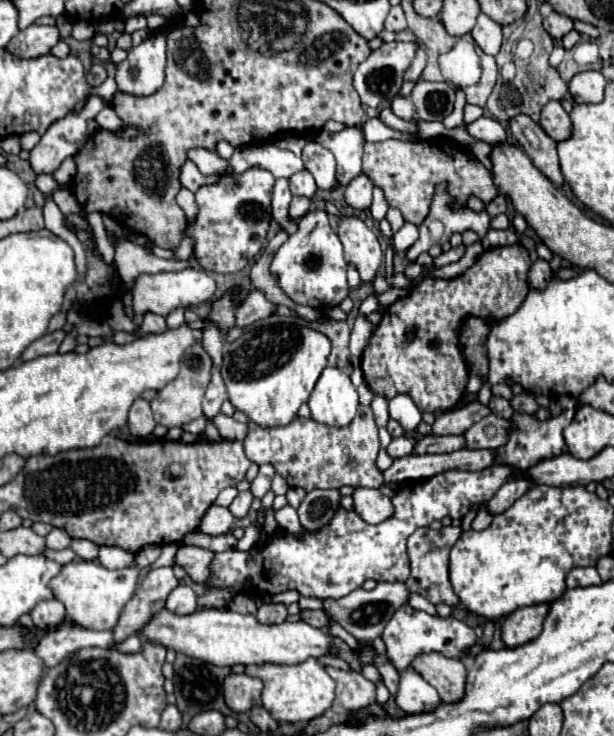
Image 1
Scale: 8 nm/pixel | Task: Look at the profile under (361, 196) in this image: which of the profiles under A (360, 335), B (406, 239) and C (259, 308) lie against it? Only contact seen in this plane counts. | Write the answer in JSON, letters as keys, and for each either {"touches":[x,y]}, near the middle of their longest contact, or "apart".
{"A":"apart","B":"apart","C":"apart"}

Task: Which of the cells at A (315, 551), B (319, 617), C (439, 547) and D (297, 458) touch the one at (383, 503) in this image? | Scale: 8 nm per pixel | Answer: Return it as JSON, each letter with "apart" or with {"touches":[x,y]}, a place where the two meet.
{"A":{"touches":[381,521]},"B":"apart","C":"apart","D":{"touches":[367,488]}}

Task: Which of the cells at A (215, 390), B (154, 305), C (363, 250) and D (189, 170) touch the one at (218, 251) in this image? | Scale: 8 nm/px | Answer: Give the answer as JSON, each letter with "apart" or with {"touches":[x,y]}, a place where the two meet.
{"A":"apart","B":{"touches":[203,269]},"C":"apart","D":{"touches":[207,183]}}

